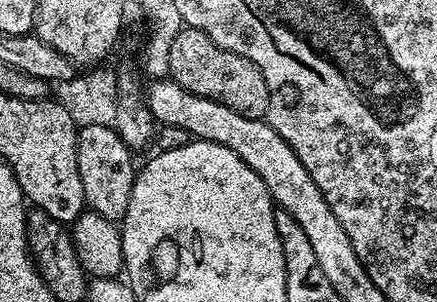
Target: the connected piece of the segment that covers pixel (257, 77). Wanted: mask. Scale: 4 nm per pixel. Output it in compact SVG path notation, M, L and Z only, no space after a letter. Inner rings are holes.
M190 28L180 29L179 34L173 40L173 48L169 48L169 68L167 73L171 81L181 84L189 92L193 92L202 98L217 100L217 104L225 104L225 108L233 108L233 112L241 112L241 116L266 119L269 108L269 88L265 84L265 76L245 56L237 52L229 52L221 48L205 32Z

